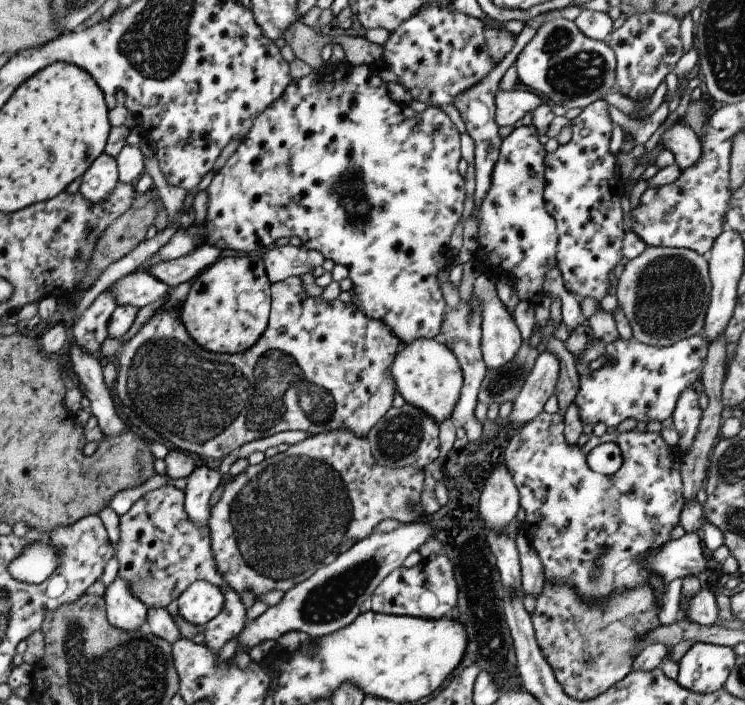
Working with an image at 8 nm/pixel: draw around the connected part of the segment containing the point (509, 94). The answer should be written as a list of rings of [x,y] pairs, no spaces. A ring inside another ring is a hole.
[[[528,90],[504,91],[496,92],[496,110],[494,120],[496,124],[502,127],[516,126],[528,112],[534,112],[543,100],[539,95]]]

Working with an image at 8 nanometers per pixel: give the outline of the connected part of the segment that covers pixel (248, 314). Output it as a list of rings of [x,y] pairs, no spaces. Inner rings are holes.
[[[220,257],[193,278],[190,294],[177,309],[178,315],[198,346],[218,354],[239,354],[252,348],[268,326],[271,284],[262,257]]]

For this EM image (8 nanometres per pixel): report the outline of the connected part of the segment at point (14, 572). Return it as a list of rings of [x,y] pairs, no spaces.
[[[42,542],[30,544],[18,558],[9,564],[10,576],[20,582],[39,585],[48,580],[60,566],[58,548]]]

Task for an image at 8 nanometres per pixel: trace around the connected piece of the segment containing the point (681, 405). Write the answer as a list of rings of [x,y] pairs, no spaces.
[[[688,386],[682,390],[671,416],[673,419],[672,428],[675,428],[680,436],[677,449],[684,448],[689,451],[698,434],[703,411],[698,405],[699,394],[696,393],[696,387]]]

